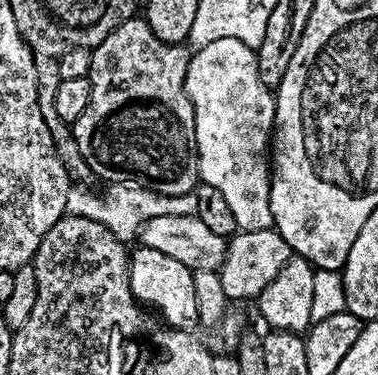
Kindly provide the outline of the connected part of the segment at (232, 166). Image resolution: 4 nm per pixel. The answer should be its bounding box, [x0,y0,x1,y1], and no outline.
[185,38,277,231]

